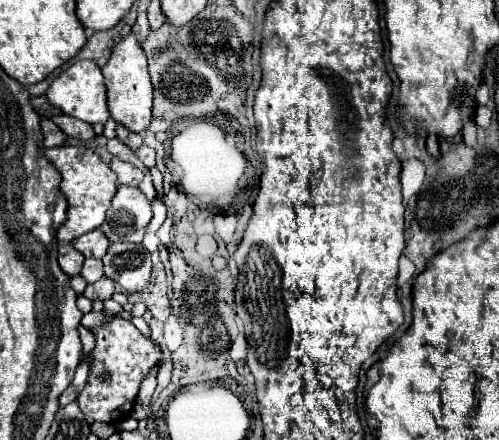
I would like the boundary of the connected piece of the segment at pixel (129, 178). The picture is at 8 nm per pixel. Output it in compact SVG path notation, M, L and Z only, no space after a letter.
M113 159L111 169L115 171L119 185L133 185L133 187L137 187L141 183L141 179L145 177L141 169L137 169L131 163L125 163L121 159Z

